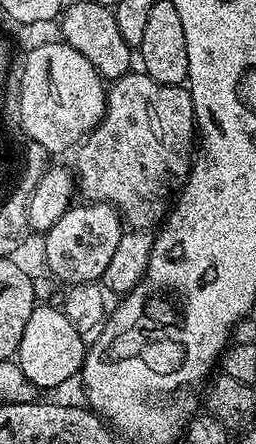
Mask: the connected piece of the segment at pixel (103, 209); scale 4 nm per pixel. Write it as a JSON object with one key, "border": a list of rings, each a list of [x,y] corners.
{"border":[[[105,202],[80,205],[84,206],[69,206],[67,212],[44,235],[48,273],[57,283],[68,282],[69,287],[99,283],[126,231],[125,223],[113,206]]]}

